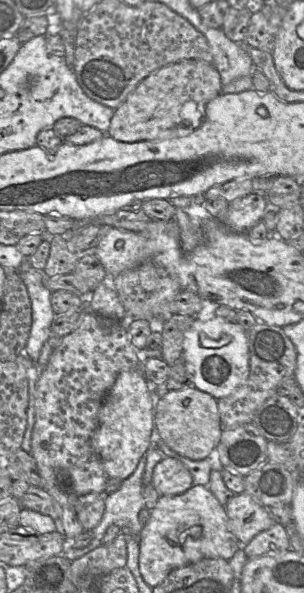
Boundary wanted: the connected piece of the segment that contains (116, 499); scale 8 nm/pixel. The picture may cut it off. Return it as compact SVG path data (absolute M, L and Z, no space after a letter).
M143 455L133 473L121 482L119 489L105 495L104 514L98 525L91 530L92 540L89 545L76 547L70 541L67 542L63 555L68 560L72 562L100 546L104 534L112 525L118 526L126 536L135 536L139 540L143 529L139 512L145 506L142 497L145 463L146 457Z

